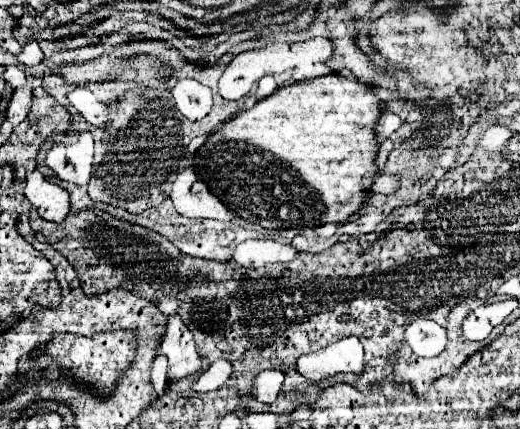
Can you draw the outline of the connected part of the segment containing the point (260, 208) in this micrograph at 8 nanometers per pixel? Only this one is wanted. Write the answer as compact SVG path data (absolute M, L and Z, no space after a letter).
M328 75L300 81L278 89L252 109L230 119L198 149L192 165L232 213L264 229L306 229L326 223L344 223L360 211L368 195L362 179L374 179L378 173L376 157L380 143L376 127L382 111L384 107L374 87L354 77Z

